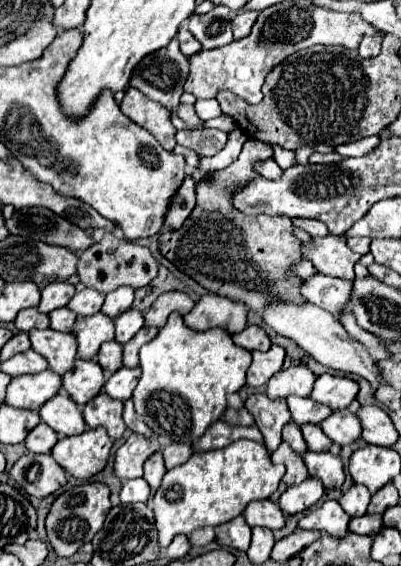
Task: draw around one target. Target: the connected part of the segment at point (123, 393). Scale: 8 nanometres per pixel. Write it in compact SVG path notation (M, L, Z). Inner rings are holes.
M121 367L117 373L113 373L109 377L109 381L105 383L103 391L111 397L111 399L119 399L119 401L127 401L131 399L131 393L135 389L135 385L139 383L141 377L141 367L129 369L129 367Z

